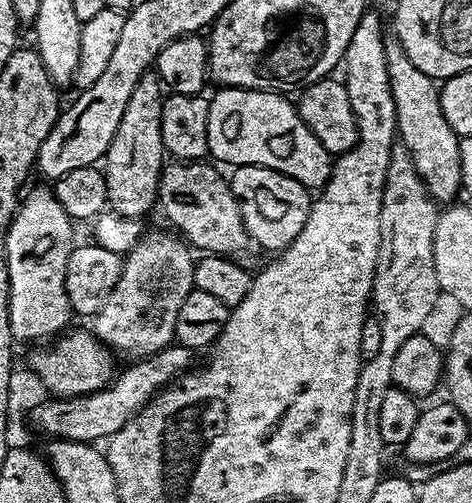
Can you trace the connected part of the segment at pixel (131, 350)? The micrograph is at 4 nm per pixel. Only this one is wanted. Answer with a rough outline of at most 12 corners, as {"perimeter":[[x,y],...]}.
{"perimeter":[[150,230],[89,330],[119,356],[175,342],[196,259]]}

